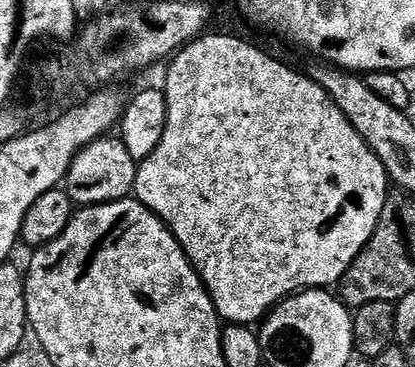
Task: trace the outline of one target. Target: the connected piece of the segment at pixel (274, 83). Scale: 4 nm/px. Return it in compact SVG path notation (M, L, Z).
M211 33L201 35L184 46L167 66L168 74L164 77L164 85L162 84L162 92L168 104L166 131L162 131L162 143L158 143L156 150L146 160L139 162L134 197L156 214L176 236L176 241L188 256L188 261L208 288L221 322L252 327L263 322L285 297L305 289L332 287L343 281L346 271L352 266L356 256L364 250L378 227L382 207L390 195L390 182L386 167L382 167L378 155L374 155L362 135L354 131L346 115L338 111L338 107L326 95L321 85L314 83L303 72L295 73L290 66L275 61L270 54L263 53L258 46L251 45L240 37L223 37L220 33Z

